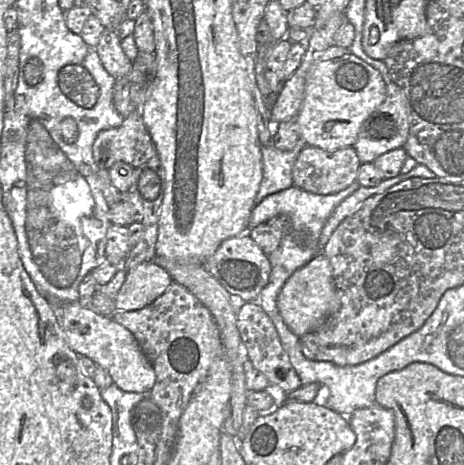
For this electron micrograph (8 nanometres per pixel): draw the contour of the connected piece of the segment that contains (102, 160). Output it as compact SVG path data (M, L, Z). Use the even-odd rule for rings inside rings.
M140 109L131 112L121 126L99 132L92 153L95 162L104 170L117 162L136 168L158 155Z

